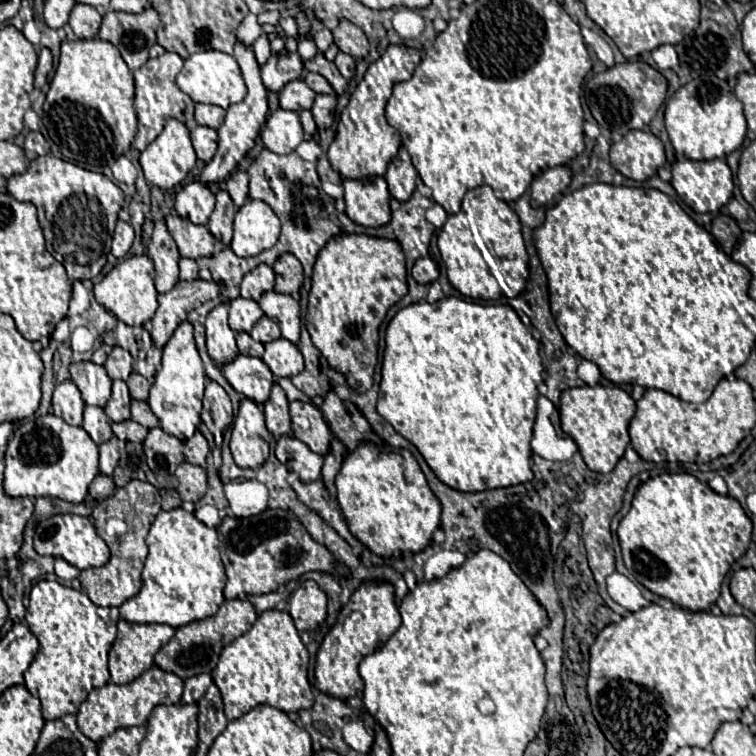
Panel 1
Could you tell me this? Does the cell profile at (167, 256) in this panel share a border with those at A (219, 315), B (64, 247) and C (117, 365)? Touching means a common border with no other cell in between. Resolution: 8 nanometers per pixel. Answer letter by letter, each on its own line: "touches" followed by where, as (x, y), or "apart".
A: apart
B: apart
C: apart

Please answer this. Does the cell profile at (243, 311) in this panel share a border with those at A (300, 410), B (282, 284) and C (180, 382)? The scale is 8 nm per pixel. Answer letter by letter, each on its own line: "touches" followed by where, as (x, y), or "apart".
A: apart
B: apart
C: apart

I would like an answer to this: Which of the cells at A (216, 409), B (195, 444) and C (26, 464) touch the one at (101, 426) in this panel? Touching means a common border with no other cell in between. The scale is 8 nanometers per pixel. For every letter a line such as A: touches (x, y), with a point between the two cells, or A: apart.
A: apart
B: apart
C: touches (89, 435)

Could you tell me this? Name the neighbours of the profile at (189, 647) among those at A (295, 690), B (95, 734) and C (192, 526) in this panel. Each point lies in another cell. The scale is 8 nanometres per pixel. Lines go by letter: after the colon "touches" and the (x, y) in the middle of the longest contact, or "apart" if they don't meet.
A: touches (231, 642)
B: touches (169, 671)
C: touches (202, 618)

